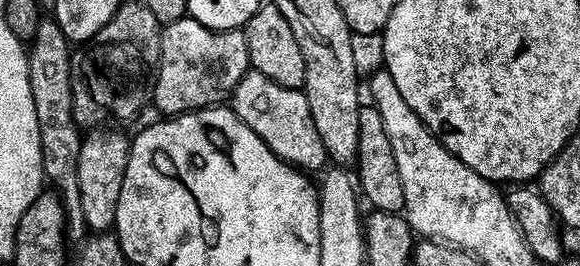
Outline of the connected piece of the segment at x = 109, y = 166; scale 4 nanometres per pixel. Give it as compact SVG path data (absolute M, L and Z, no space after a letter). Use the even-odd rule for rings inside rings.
M95 129L84 138L81 157L77 160L77 185L81 189L81 213L85 213L88 228L95 233L107 233L114 228L117 197L121 197L121 181L125 165L129 165L131 139L115 129Z

